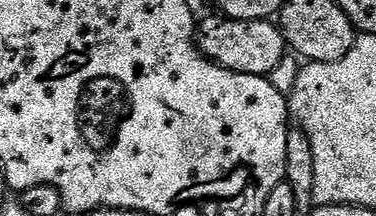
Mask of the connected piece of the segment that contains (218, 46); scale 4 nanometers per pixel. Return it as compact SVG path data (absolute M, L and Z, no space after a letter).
M215 16L208 20L200 19L197 24L197 43L203 55L237 74L270 77L271 72L278 70L283 55L289 52L287 39L278 23L271 20L229 20Z

